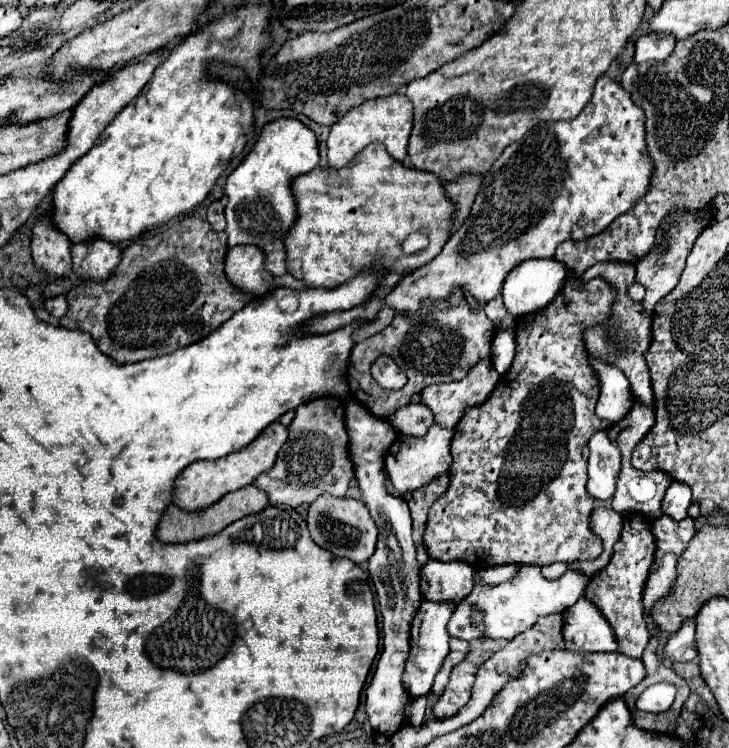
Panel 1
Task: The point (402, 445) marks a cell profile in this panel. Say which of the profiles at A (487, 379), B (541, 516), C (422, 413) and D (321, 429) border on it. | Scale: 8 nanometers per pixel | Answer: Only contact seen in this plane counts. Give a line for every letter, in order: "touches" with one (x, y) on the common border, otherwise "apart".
A: touches (443, 426)
B: touches (450, 451)
C: touches (417, 436)
D: apart

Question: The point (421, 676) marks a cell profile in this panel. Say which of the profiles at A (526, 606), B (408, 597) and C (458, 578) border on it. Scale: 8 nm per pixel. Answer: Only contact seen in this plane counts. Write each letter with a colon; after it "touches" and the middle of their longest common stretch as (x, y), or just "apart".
A: touches (449, 620)
B: touches (409, 653)
C: touches (441, 600)

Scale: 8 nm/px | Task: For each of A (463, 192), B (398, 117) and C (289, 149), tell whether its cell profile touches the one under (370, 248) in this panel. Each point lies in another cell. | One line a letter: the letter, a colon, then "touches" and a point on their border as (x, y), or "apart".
A: touches (453, 201)
B: touches (365, 147)
C: touches (295, 199)

